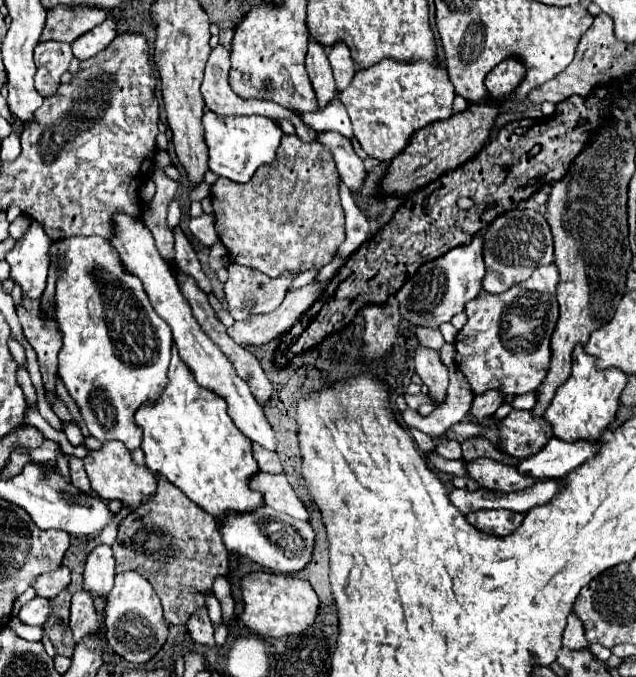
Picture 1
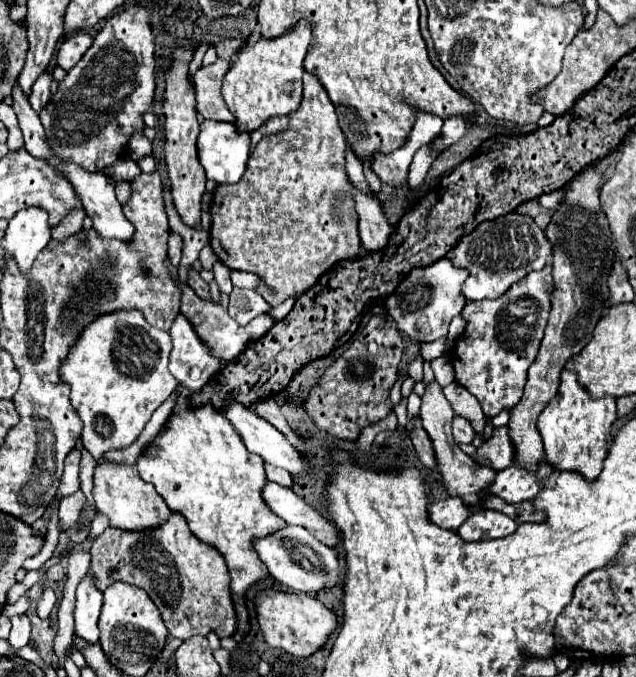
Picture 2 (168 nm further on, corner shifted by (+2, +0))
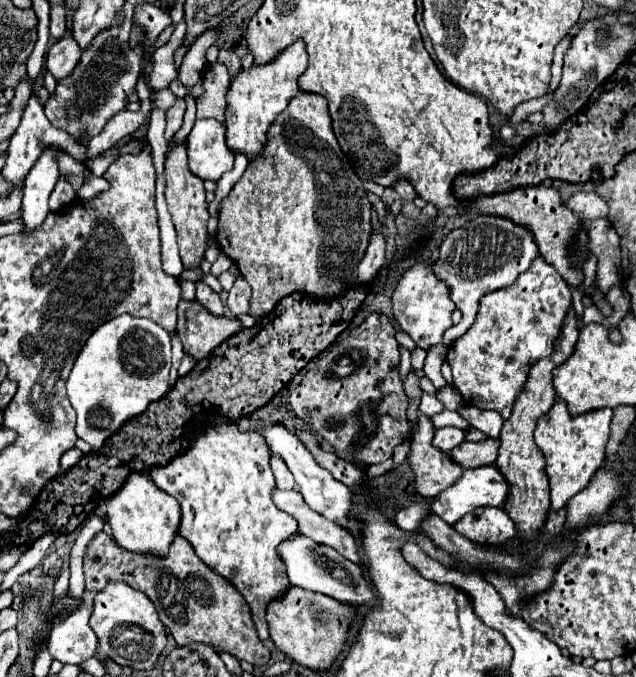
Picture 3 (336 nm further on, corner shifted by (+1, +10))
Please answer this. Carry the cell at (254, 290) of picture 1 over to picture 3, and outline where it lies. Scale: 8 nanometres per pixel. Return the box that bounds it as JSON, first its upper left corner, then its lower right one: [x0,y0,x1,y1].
[228,278,252,314]

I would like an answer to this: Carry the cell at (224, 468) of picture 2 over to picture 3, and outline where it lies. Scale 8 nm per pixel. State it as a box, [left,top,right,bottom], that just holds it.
[148,416,298,642]

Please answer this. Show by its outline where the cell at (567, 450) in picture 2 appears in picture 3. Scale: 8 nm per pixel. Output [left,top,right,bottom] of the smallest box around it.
[534,398,612,508]

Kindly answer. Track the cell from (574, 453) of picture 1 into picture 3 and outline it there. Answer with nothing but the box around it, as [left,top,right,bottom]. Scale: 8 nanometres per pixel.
[432,466,510,526]

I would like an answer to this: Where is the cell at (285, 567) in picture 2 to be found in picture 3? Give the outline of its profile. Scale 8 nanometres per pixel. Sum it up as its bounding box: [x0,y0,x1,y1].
[278,534,374,604]

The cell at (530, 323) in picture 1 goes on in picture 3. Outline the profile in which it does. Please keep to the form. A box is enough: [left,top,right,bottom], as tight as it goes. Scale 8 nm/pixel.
[446,256,572,420]

